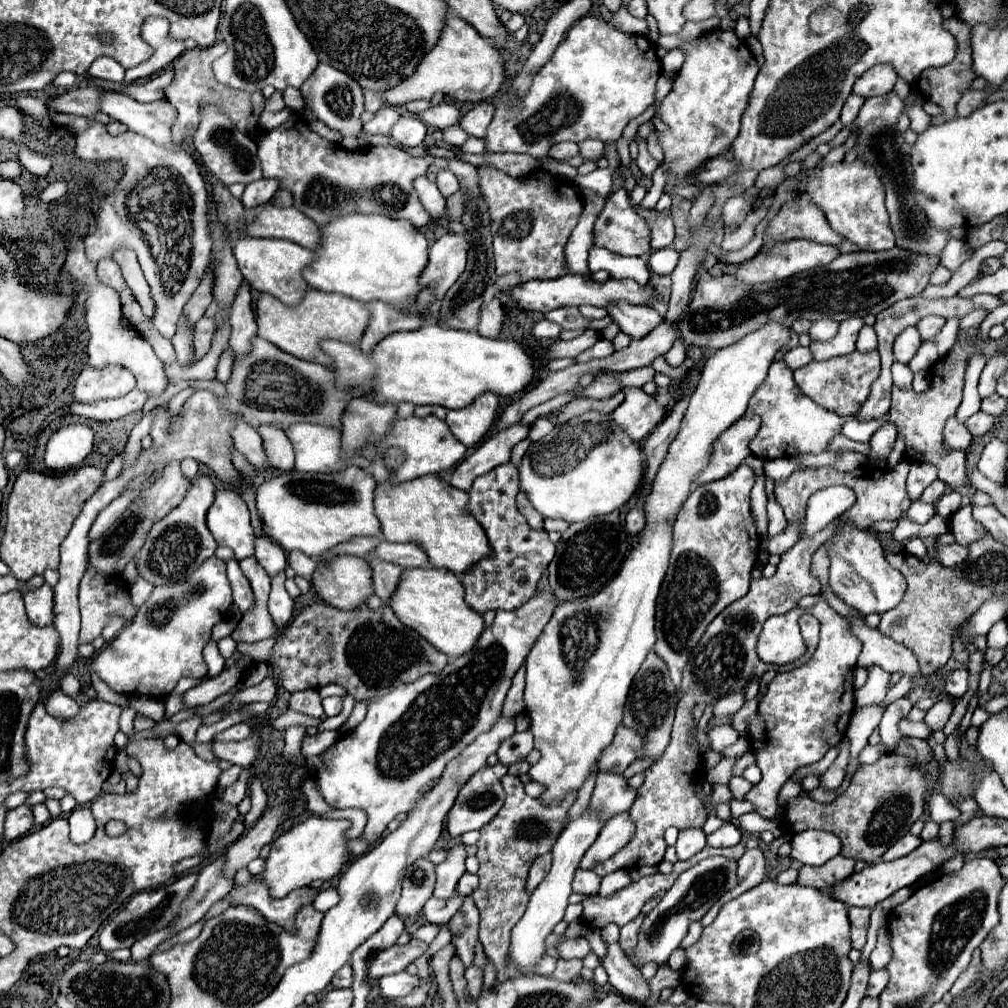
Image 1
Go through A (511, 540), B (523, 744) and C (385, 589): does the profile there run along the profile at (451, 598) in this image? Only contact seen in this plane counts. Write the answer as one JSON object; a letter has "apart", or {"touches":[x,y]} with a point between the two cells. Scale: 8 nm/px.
{"A":{"touches":[463,597]},"B":"apart","C":{"touches":[396,586]}}

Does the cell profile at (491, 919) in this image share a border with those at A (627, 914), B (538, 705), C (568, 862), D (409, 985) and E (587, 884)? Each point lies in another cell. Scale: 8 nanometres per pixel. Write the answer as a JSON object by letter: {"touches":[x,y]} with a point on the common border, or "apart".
{"A":"apart","B":{"touches":[556,801]},"C":{"touches":[509,938]},"D":"apart","E":"apart"}

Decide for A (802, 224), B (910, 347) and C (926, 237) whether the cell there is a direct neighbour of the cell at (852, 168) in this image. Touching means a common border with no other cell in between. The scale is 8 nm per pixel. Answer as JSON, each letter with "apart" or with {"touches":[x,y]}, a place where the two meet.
{"A":{"touches":[825,215]},"B":"apart","C":{"touches":[884,196]}}

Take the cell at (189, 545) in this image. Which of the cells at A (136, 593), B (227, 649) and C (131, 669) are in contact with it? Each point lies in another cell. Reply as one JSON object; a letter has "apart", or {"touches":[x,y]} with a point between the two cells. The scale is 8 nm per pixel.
{"A":{"touches":[147,581]},"B":"apart","C":{"touches":[187,577]}}

